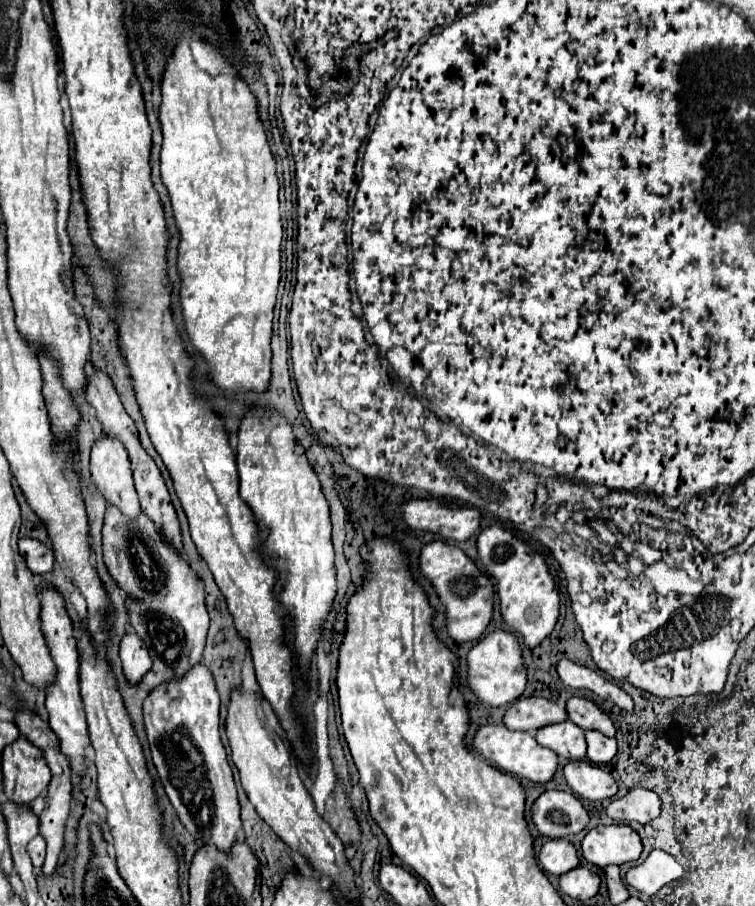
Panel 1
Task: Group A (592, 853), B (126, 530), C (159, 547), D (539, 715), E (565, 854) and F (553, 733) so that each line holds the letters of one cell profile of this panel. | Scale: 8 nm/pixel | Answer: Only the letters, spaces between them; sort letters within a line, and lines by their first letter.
A
B C
D
E
F

